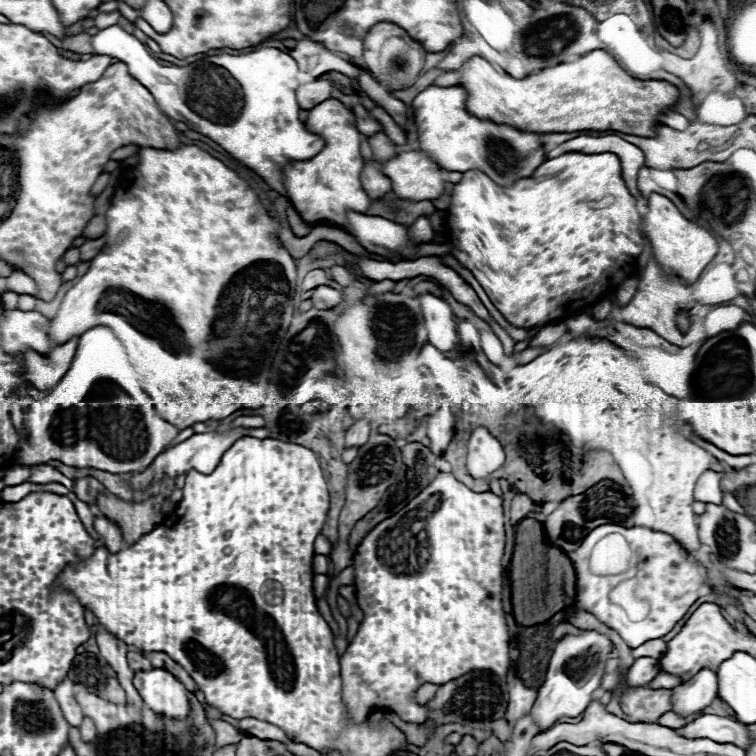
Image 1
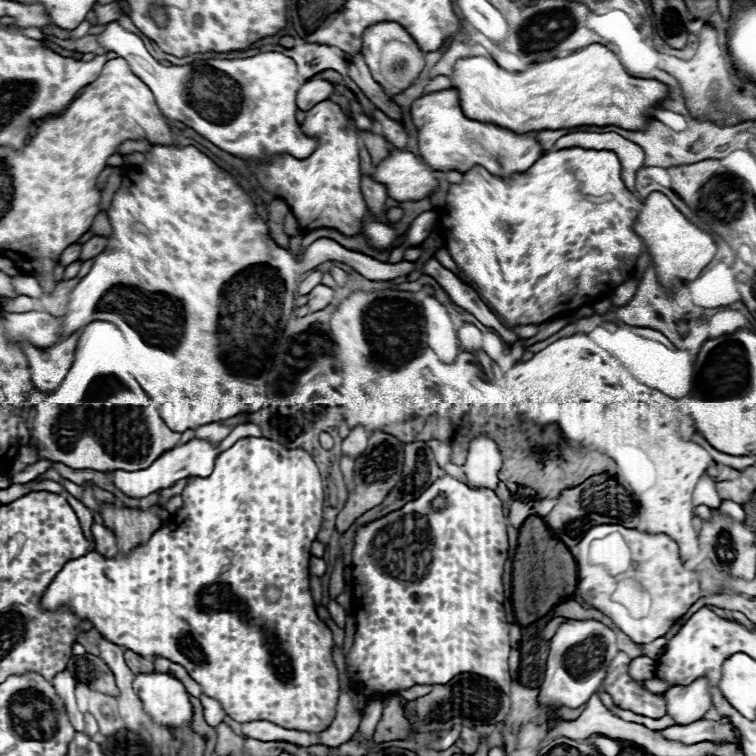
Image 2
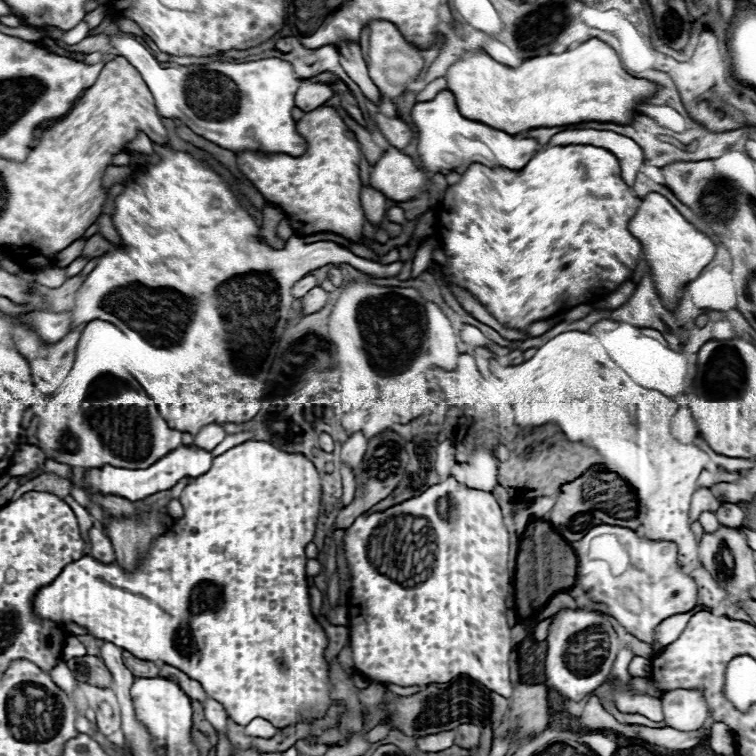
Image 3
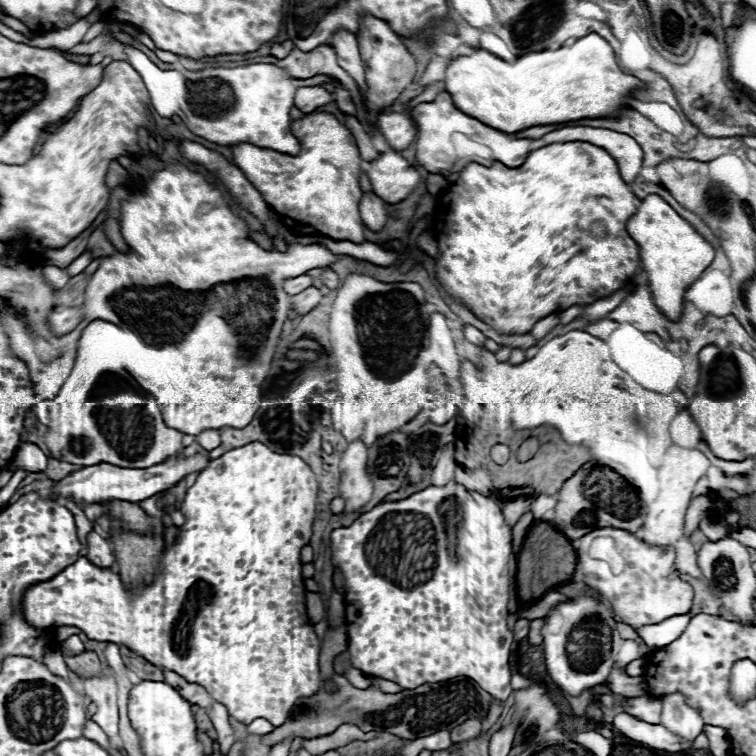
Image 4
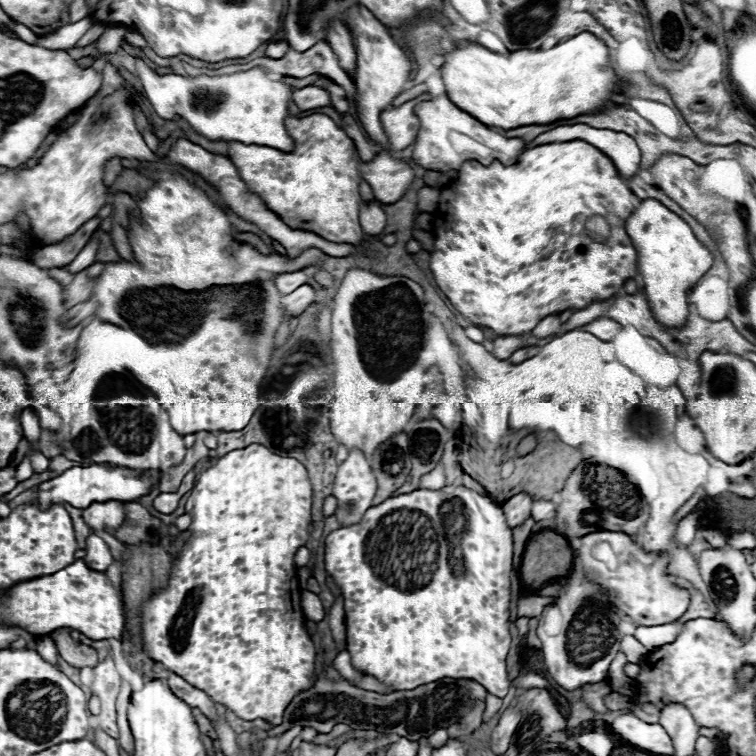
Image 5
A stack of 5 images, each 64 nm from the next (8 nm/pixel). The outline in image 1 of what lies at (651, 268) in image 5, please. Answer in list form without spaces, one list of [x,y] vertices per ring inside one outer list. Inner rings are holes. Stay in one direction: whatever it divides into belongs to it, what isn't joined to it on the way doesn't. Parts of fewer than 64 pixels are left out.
[[[650,194],[648,212],[646,212],[644,222],[642,222],[642,232],[652,242],[654,256],[662,264],[662,268],[666,268],[666,272],[686,280],[688,284],[698,280],[702,270],[718,254],[716,238],[708,230],[704,230],[698,224],[684,218],[684,214],[662,194]]]

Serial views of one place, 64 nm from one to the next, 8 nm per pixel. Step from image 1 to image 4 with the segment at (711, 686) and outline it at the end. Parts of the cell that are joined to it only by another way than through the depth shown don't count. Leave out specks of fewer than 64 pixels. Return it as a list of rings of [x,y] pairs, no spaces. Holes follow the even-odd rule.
[[[680,692],[666,694],[662,700],[662,726],[670,728],[674,734],[682,736],[682,740],[694,742],[698,734],[704,730],[704,720],[700,716],[700,710],[690,706],[686,702],[686,696]]]

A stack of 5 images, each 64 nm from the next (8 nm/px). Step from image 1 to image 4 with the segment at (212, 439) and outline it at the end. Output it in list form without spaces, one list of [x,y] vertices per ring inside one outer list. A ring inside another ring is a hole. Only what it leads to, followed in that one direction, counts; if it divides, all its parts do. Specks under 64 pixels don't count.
[[[202,454],[194,456],[172,456],[156,466],[150,468],[120,468],[112,464],[96,464],[96,466],[84,466],[82,470],[72,472],[70,476],[62,478],[56,484],[56,492],[60,496],[72,498],[76,502],[104,502],[104,500],[126,500],[126,502],[140,502],[146,500],[158,492],[164,492],[172,488],[178,480],[182,480],[188,474],[202,472],[208,466],[210,458]]]

